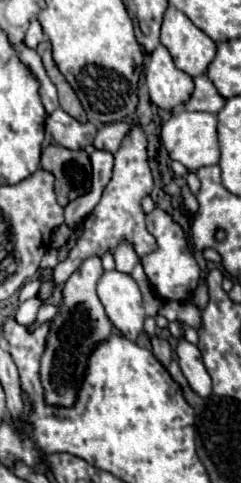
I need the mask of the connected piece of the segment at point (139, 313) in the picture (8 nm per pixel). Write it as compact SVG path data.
M118 270L104 272L98 282L98 296L116 330L124 338L136 342L142 334L146 314L138 284L132 280L132 276Z

